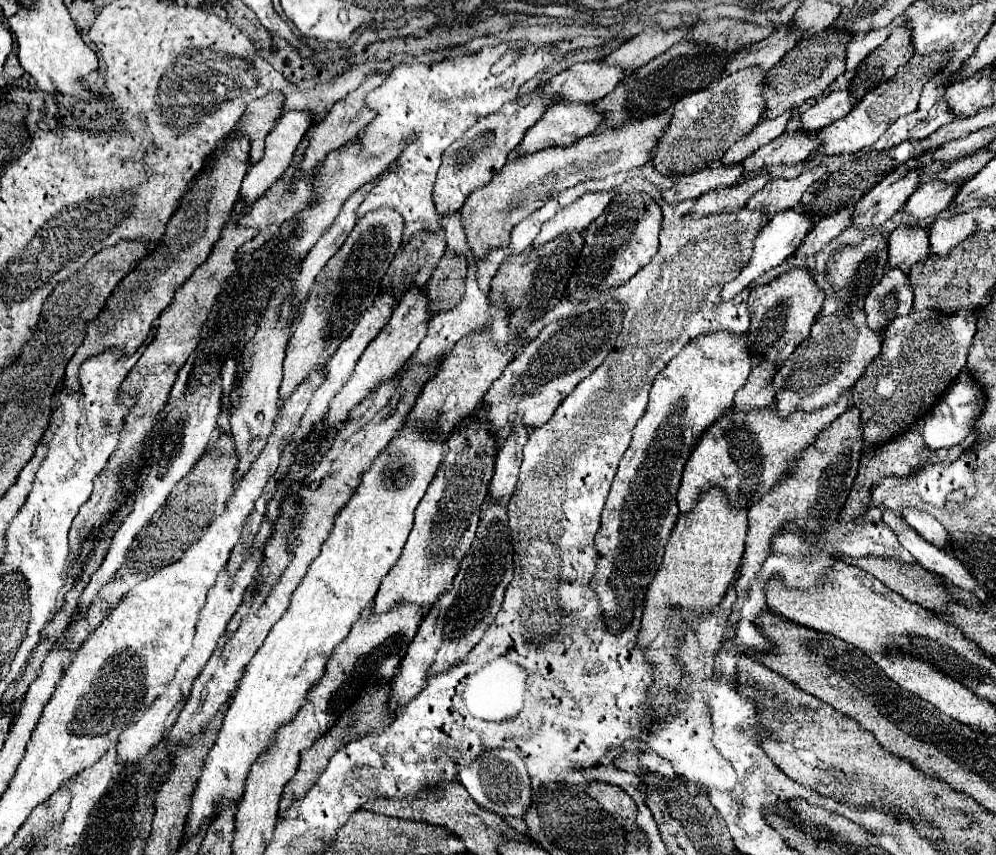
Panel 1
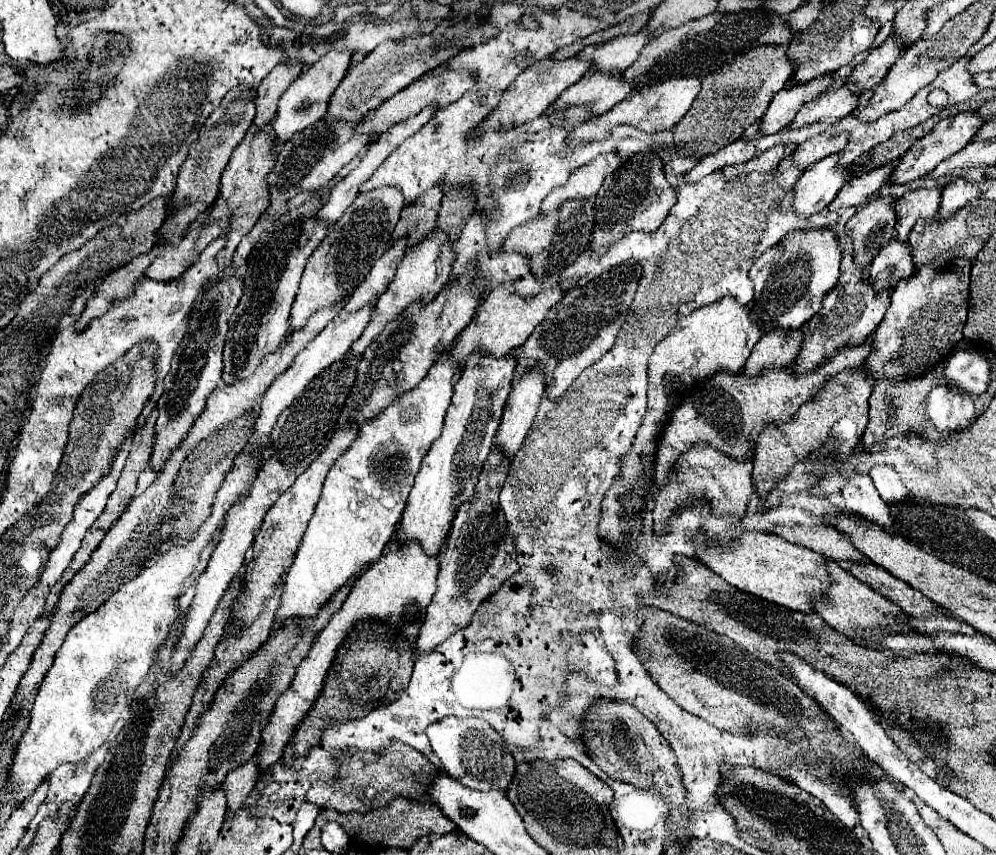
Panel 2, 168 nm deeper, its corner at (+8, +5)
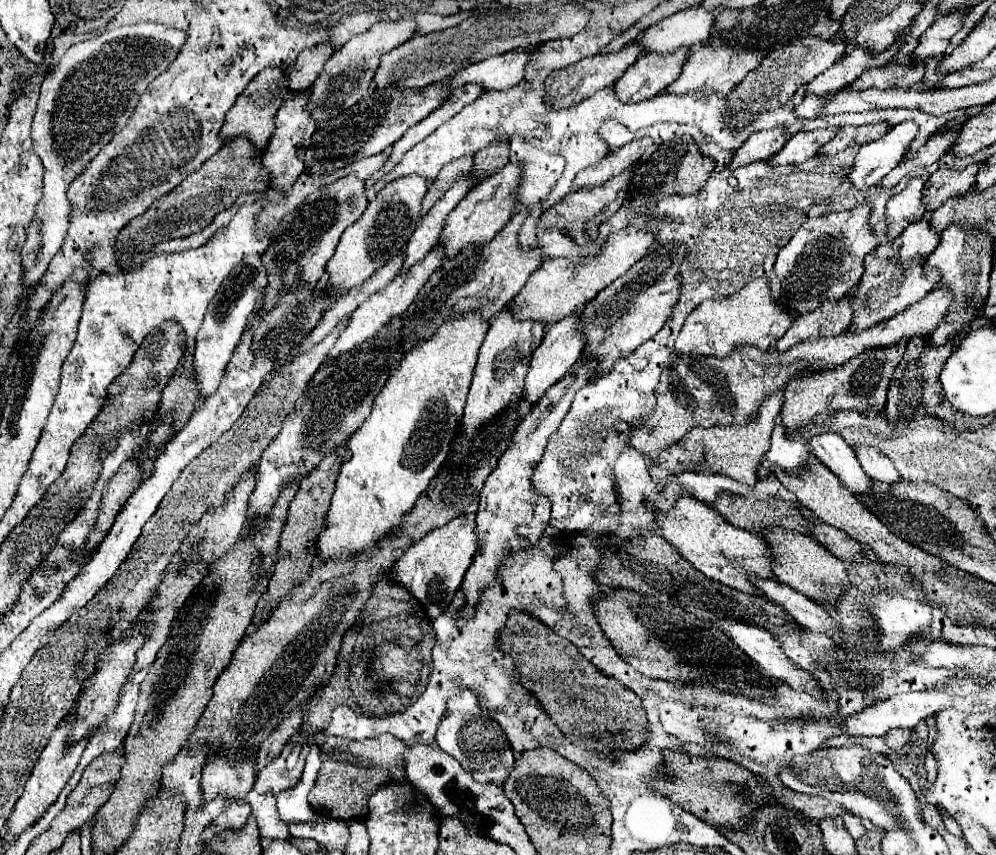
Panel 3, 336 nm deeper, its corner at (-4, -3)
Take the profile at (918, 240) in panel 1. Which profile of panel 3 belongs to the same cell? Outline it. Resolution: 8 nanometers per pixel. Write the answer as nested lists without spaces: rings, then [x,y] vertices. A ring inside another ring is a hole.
[[[970,164],[964,172],[954,172],[954,170],[934,172],[928,178],[926,188],[924,188],[926,210],[932,212],[932,210],[940,208],[940,204],[944,204],[948,198],[970,192],[978,168],[980,168],[980,164]]]

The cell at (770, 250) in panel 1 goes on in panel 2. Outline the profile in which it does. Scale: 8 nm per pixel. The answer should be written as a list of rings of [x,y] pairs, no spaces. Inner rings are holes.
[[[842,152],[830,154],[828,158],[810,166],[794,186],[794,210],[804,218],[826,208],[840,188],[854,178],[850,166],[840,166],[838,158]]]

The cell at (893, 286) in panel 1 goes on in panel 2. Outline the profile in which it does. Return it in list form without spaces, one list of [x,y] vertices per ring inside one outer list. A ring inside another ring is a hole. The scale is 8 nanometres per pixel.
[[[892,238],[888,246],[884,246],[876,254],[870,266],[870,282],[876,282],[876,286],[894,288],[894,284],[900,282],[900,278],[908,278],[912,270],[914,270],[914,262],[912,262],[910,244]]]

